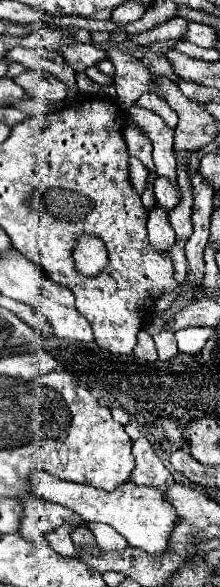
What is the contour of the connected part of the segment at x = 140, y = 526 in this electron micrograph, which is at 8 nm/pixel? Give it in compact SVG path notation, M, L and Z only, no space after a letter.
M36 469L30 473L30 485L34 495L44 497L46 501L58 503L62 507L68 507L70 511L80 515L82 521L100 521L112 525L128 541L128 545L144 549L152 555L166 551L172 525L178 521L174 507L168 501L164 501L162 491L158 491L156 487L138 487L132 481L126 481L114 491L102 491L90 485L62 481L52 477L50 473L44 473L42 469Z

